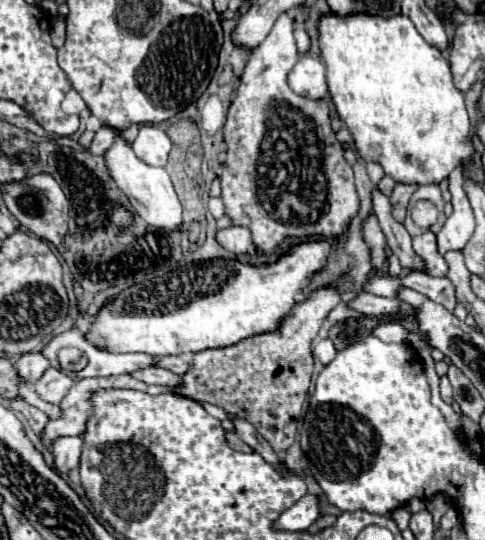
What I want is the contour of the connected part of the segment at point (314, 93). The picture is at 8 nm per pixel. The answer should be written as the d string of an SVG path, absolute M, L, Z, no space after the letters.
M302 54L296 66L288 74L288 86L300 96L312 100L324 98L324 94L328 92L324 62L310 54Z

